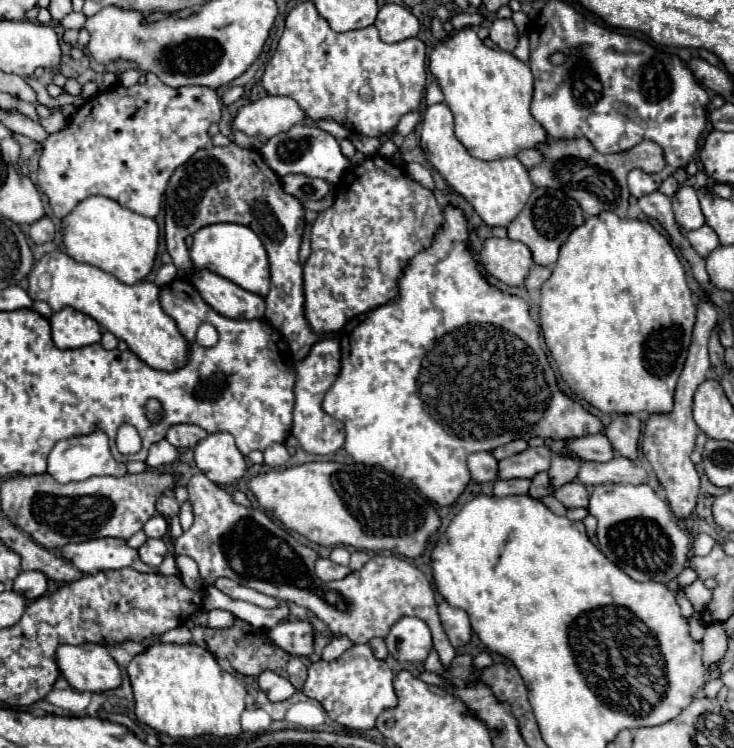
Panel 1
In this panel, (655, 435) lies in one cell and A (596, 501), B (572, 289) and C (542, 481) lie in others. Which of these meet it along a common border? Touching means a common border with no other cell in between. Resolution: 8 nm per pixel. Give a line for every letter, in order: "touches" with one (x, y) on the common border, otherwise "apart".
A: touches (670, 507)
B: touches (683, 364)
C: apart

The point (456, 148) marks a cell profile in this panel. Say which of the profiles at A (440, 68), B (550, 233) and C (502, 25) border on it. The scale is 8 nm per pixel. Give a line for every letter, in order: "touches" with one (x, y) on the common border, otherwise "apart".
A: touches (464, 145)
B: touches (522, 207)
C: apart

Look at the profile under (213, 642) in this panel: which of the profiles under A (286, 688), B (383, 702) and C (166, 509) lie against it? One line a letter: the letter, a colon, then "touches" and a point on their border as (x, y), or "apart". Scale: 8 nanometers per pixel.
A: touches (280, 676)
B: touches (306, 677)
C: apart

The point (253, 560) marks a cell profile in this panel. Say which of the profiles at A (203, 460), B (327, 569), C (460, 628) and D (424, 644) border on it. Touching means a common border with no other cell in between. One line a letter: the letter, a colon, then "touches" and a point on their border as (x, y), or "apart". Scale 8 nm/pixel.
A: touches (209, 478)
B: touches (331, 580)
C: touches (443, 628)
D: touches (420, 620)

